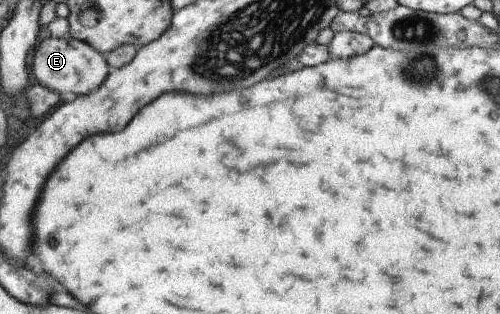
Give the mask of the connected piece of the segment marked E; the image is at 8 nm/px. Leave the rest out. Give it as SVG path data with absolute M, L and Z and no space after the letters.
M45 37L34 50L28 71L33 82L43 86L57 95L73 93L73 95L88 94L95 91L108 72L104 55L96 52L84 41L69 37Z

